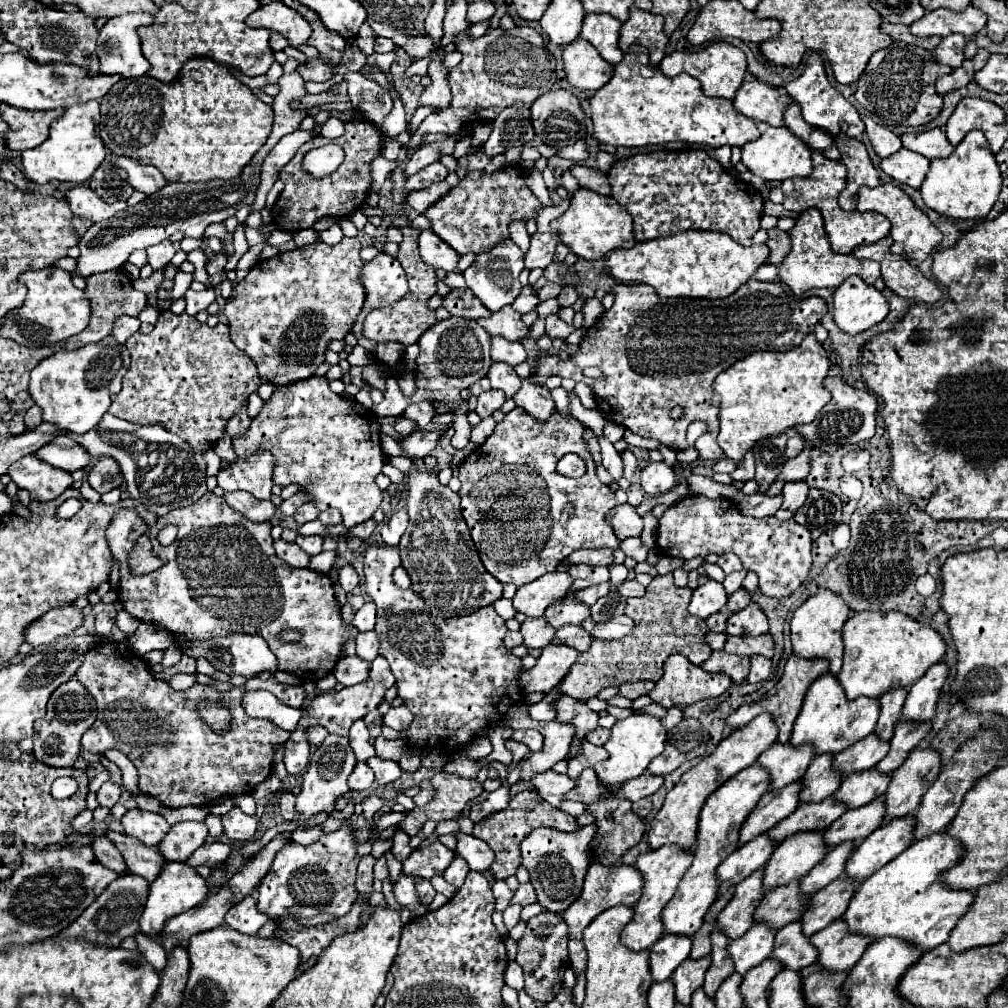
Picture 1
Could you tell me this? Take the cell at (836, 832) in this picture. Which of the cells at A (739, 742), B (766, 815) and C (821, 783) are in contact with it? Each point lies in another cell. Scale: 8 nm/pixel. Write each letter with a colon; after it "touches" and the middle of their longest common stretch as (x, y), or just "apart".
A: apart
B: apart
C: apart

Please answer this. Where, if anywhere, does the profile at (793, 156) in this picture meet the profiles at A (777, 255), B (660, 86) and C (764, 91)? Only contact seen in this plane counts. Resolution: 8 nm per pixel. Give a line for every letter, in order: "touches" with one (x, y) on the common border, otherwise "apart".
A: apart
B: touches (755, 138)
C: touches (769, 124)

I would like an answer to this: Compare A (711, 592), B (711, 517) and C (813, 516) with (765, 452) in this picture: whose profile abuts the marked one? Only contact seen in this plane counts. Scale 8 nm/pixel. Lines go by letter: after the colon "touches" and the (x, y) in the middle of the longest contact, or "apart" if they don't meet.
A: apart
B: apart
C: apart

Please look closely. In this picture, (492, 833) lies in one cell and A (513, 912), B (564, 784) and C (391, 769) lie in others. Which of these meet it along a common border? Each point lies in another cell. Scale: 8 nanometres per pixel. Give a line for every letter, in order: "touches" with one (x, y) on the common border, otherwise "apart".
A: apart
B: touches (551, 804)
C: apart

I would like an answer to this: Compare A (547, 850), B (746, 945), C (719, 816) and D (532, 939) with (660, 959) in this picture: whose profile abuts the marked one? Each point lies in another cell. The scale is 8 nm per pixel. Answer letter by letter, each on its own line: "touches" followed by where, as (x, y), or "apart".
A: apart
B: apart
C: touches (677, 935)
D: apart

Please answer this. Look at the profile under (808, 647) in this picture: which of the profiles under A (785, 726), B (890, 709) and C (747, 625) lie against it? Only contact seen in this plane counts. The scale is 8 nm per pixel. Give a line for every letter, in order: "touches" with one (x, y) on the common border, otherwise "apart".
A: touches (813, 658)
B: apart
C: apart

